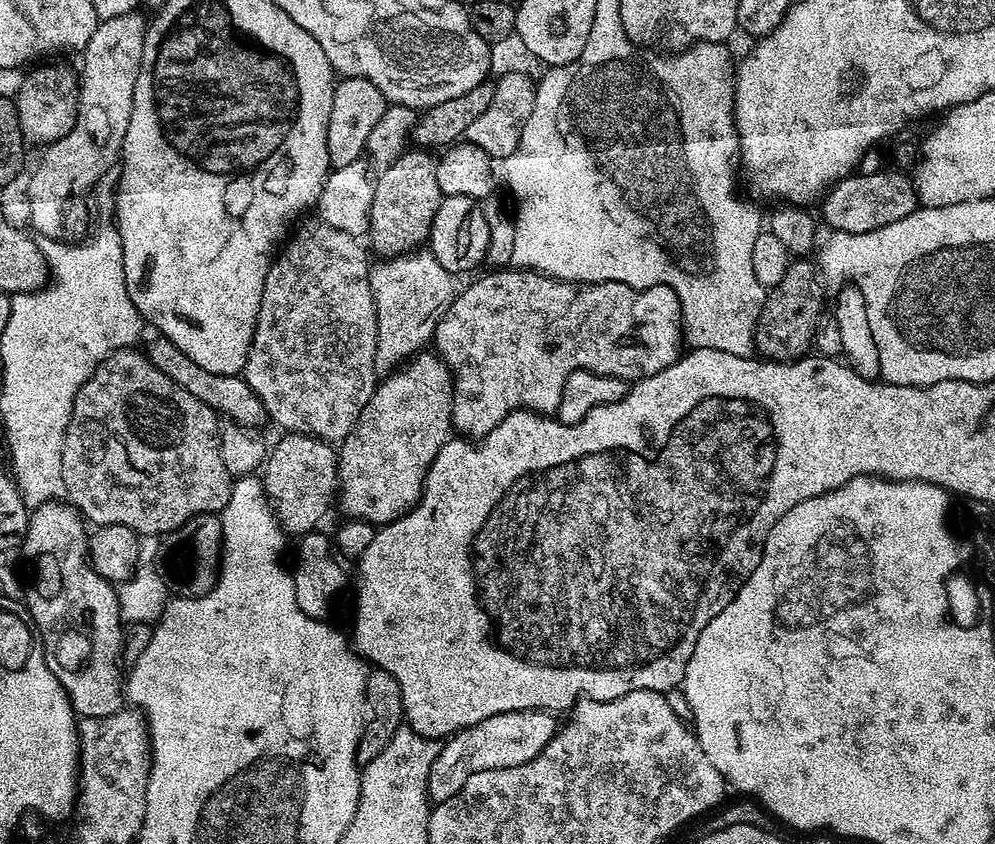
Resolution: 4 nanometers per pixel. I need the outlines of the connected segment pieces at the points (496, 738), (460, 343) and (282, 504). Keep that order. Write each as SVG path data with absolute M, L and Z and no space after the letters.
M535 708L534 710L522 710L521 712L503 712L494 714L494 718L486 718L469 728L463 728L461 732L453 732L451 737L445 739L440 745L438 758L434 758L434 766L430 766L428 775L428 799L433 805L446 804L462 786L466 786L466 778L470 774L478 774L482 770L502 770L510 766L522 766L534 759L547 744L555 738L558 731L558 720L553 713L547 710Z
M515 266L488 273L489 276L474 281L465 292L455 293L453 304L438 322L434 337L435 351L452 371L452 426L461 437L490 434L511 412L555 413L566 378L579 368L635 382L666 370L666 366L682 355L685 333L680 299L670 286L631 288L609 280L582 284L554 280L542 272Z
M290 432L281 435L281 440L276 445L271 445L266 456L266 463L262 468L262 479L264 481L264 493L268 495L268 503L272 505L272 511L276 514L276 521L285 533L294 534L299 538L305 532L313 531L316 524L328 512L328 507L333 507L338 496L338 485L340 482L340 461L338 452L329 441L319 440L316 436L307 436L301 432Z

